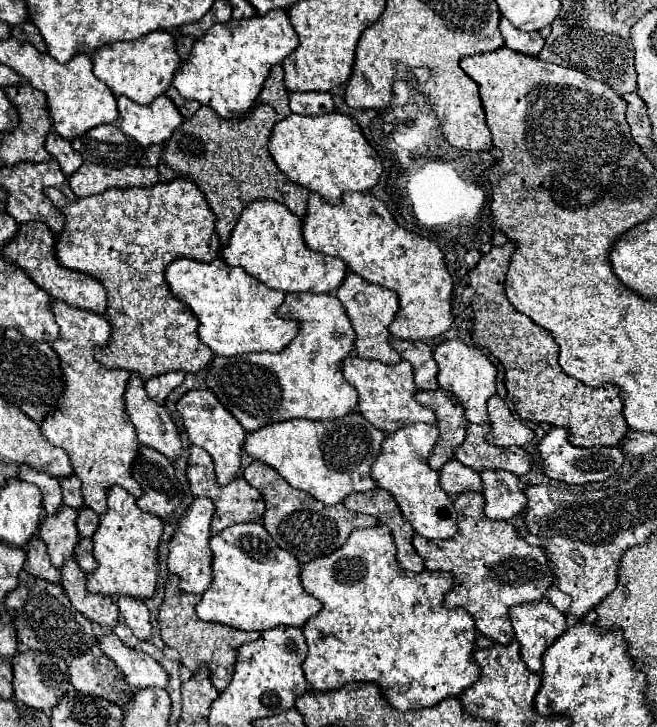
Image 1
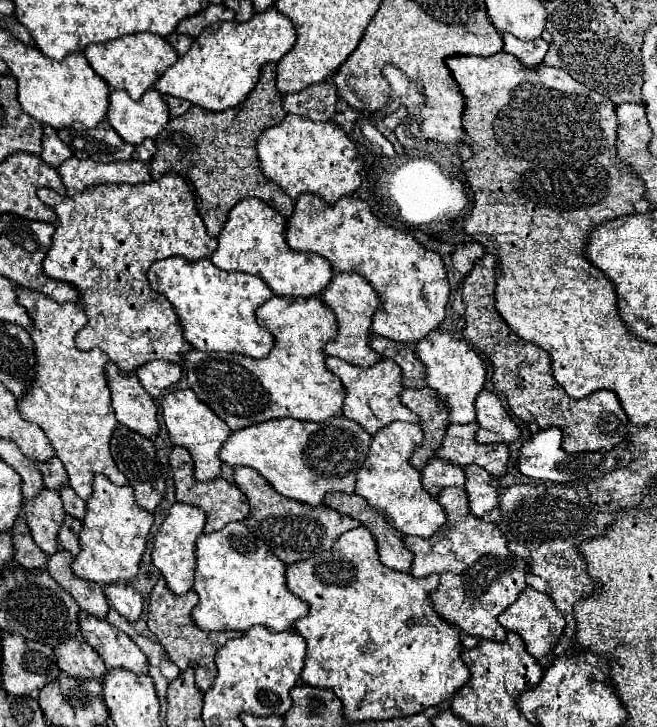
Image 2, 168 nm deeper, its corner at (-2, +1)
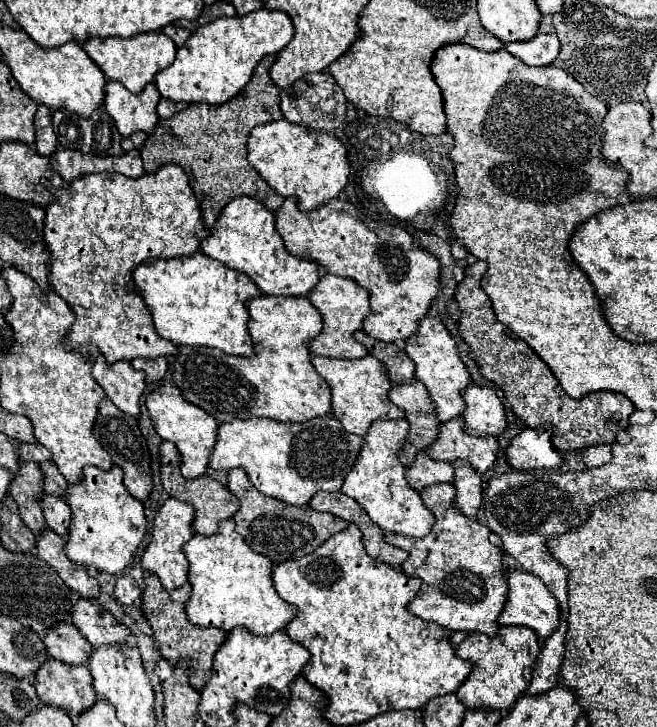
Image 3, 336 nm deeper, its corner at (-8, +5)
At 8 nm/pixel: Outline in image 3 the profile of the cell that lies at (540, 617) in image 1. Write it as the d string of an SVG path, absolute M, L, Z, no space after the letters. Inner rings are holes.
M507 569L505 577L507 577L507 601L503 613L499 615L499 625L525 625L535 629L541 639L547 639L559 625L559 605L555 597L545 589L539 577L527 571Z

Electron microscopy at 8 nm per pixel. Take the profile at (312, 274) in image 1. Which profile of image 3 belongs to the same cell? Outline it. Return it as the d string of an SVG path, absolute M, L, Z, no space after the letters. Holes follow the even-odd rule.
M237 197L229 201L219 213L209 237L199 243L201 251L225 263L227 267L249 275L249 279L265 293L265 295L307 295L313 285L319 281L319 265L309 259L293 257L285 245L281 235L275 229L275 217L269 209L263 207L257 199Z

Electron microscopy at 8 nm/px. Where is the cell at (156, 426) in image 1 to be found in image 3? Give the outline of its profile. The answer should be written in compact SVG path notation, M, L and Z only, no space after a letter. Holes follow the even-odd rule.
M97 355L93 361L91 377L95 377L115 407L127 415L139 417L139 397L145 389L145 377L143 373L135 371L129 361L107 365L105 357Z

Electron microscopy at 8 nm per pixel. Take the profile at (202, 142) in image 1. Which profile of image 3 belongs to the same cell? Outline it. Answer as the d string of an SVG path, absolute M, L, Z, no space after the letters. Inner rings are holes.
M191 103L173 117L159 119L157 127L149 133L147 141L139 149L147 173L155 173L163 163L177 163L183 167L199 201L203 223L209 229L215 225L221 209L239 195L261 201L269 211L275 211L275 207L285 201L247 161L247 139L251 129L227 129L227 113L231 113L227 105Z

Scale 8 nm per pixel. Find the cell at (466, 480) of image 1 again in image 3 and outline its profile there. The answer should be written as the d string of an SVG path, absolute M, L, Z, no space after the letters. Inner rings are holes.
M425 451L415 457L415 461L407 467L407 483L421 491L433 483L451 483L453 481L453 467L451 463L433 461Z

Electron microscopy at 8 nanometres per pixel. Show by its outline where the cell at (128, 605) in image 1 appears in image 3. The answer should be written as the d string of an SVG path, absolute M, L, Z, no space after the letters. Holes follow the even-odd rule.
M121 575L115 583L115 597L121 605L135 605L141 597L141 587L129 575Z

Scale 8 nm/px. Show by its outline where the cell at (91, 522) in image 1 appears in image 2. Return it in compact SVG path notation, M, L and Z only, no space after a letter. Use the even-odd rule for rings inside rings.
M65 485L59 493L61 493L61 499L63 499L65 511L67 511L71 517L83 521L83 517L85 517L85 501L83 501L81 497L77 497L77 493L73 493L73 489L71 489L69 485Z

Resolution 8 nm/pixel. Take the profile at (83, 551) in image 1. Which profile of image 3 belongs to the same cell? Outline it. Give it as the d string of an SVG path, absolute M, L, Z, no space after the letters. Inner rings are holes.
M45 493L45 495L41 497L41 509L43 509L43 517L45 517L47 527L53 529L57 535L65 537L67 527L69 527L69 523L71 523L69 505L67 505L63 499Z

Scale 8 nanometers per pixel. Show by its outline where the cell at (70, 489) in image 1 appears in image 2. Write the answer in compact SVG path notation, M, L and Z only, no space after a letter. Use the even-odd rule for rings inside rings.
M53 457L53 461L45 461L45 463L37 463L39 471L43 473L43 481L47 489L57 491L61 485L69 483L67 473L65 473L65 465L61 465L61 461L57 457Z

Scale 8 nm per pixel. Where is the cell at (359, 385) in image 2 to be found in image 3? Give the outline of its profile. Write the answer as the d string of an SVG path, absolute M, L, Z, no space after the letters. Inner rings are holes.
M371 355L361 359L327 359L327 357L311 357L315 371L327 381L331 389L331 413L337 421L347 429L347 433L365 435L369 425L377 419L401 419L403 411L393 405L387 397L391 389L391 381L387 377L387 369Z

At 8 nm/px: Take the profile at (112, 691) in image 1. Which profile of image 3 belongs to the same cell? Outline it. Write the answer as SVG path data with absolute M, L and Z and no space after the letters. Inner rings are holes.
M63 623L55 629L47 629L43 643L53 659L59 659L69 665L87 665L89 655L93 651L91 643L79 633L73 623Z

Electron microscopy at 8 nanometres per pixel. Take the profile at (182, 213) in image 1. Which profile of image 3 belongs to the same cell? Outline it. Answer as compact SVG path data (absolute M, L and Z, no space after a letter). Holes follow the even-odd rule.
M161 165L155 173L145 173L139 179L129 179L119 173L89 173L53 191L53 203L45 207L45 245L51 255L49 283L75 313L75 323L63 339L65 349L77 349L83 345L95 345L107 363L121 359L155 359L159 355L175 355L175 343L157 335L151 319L151 311L133 287L133 269L147 259L171 259L189 257L199 251L201 239L207 237L207 229L201 221L199 203L193 195L185 171L175 165Z

